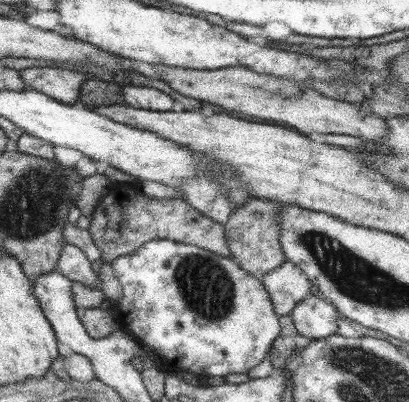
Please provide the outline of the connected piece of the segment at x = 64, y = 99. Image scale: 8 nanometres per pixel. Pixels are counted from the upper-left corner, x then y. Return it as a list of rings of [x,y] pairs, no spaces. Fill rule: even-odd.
[[[28,67],[19,71],[19,75],[25,89],[41,92],[43,95],[47,95],[63,104],[78,104],[80,87],[85,80],[84,75],[76,71],[44,67]]]

